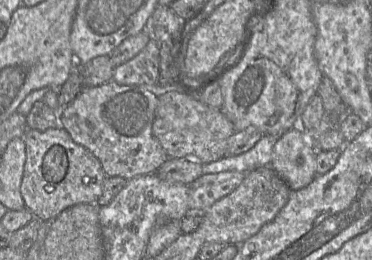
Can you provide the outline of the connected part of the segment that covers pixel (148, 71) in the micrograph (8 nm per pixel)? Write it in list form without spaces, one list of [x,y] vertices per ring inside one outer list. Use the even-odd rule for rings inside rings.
[[[149,40],[135,57],[115,67],[112,80],[120,85],[155,86],[159,77],[159,51],[159,43]]]

